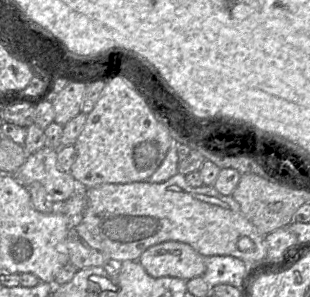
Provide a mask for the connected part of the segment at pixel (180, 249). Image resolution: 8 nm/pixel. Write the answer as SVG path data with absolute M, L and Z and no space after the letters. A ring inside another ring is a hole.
M165 241L147 248L138 262L153 278L175 277L190 280L206 271L205 256L180 241Z

